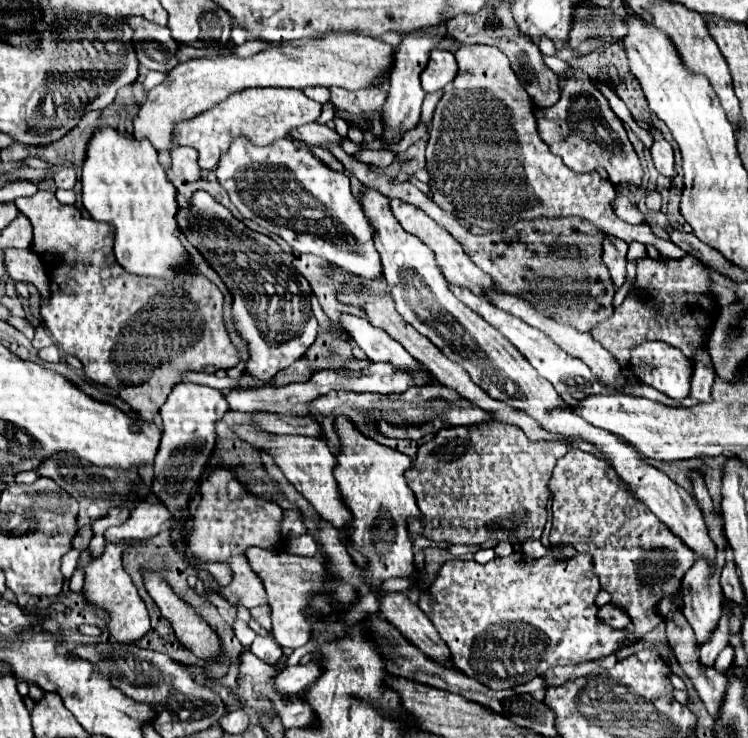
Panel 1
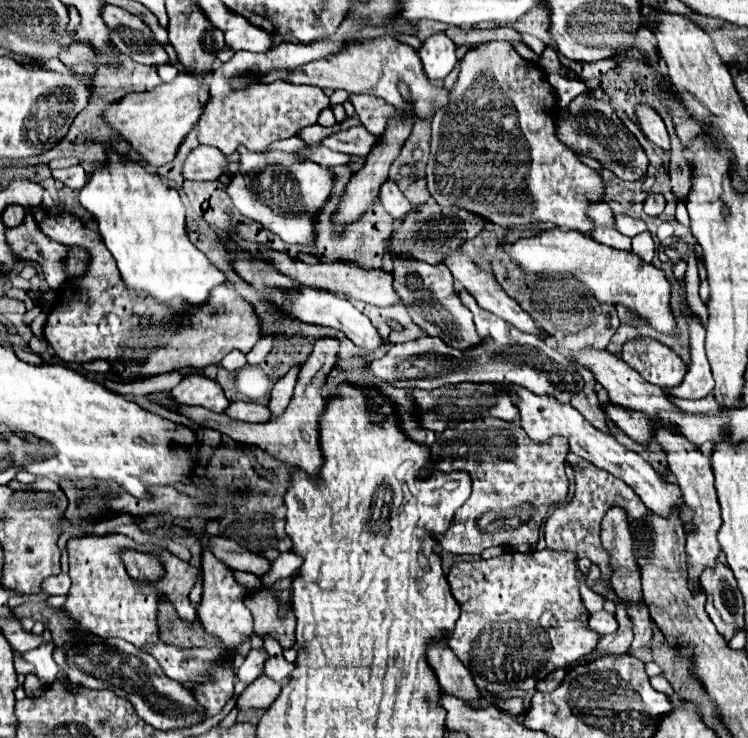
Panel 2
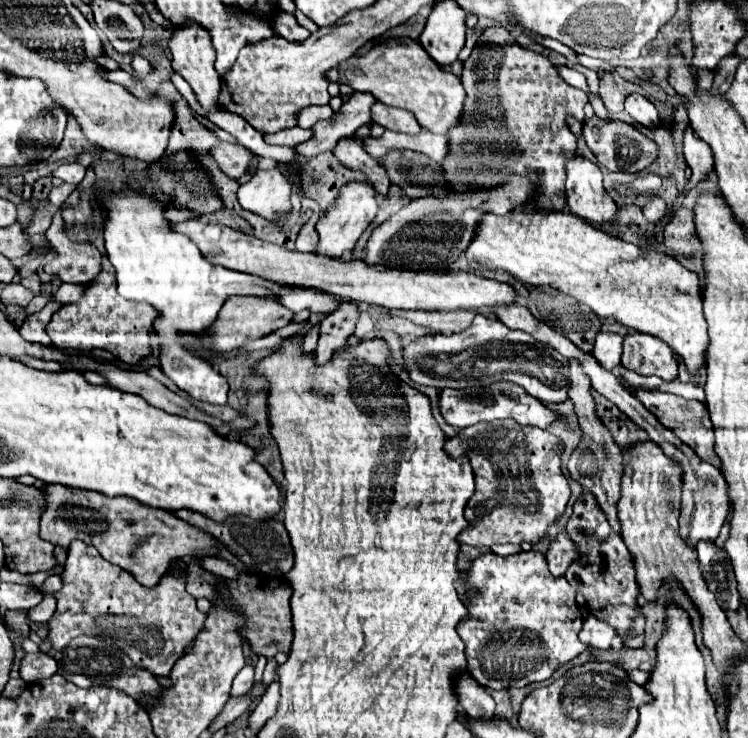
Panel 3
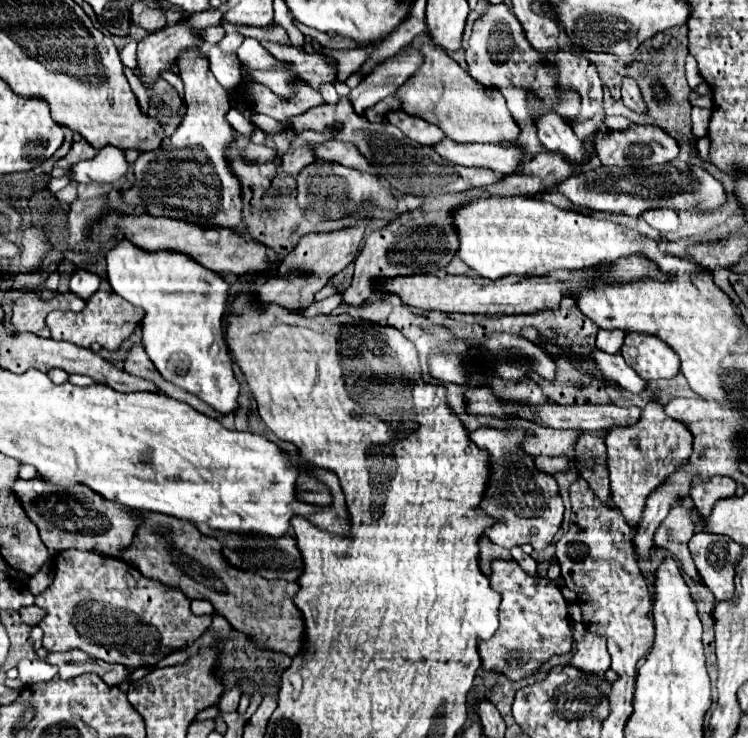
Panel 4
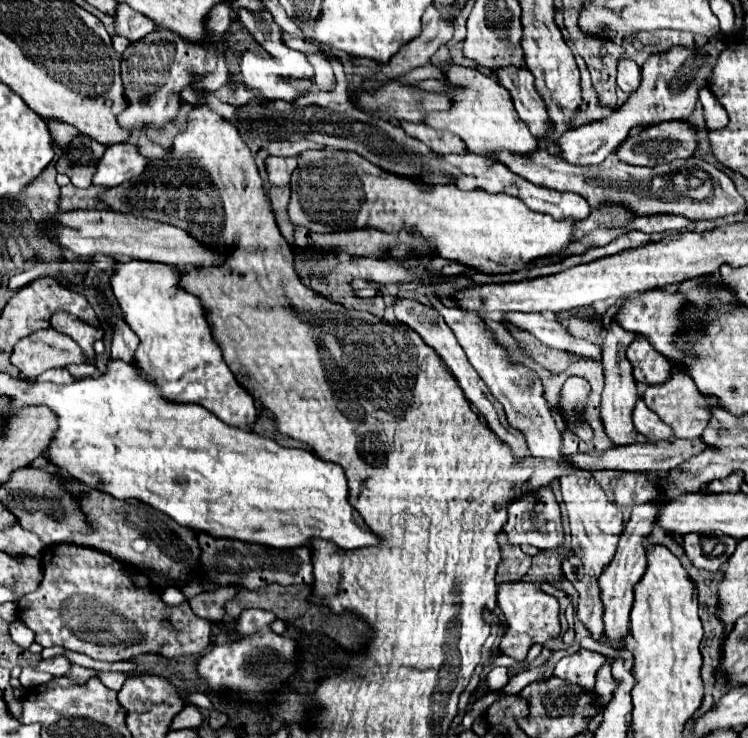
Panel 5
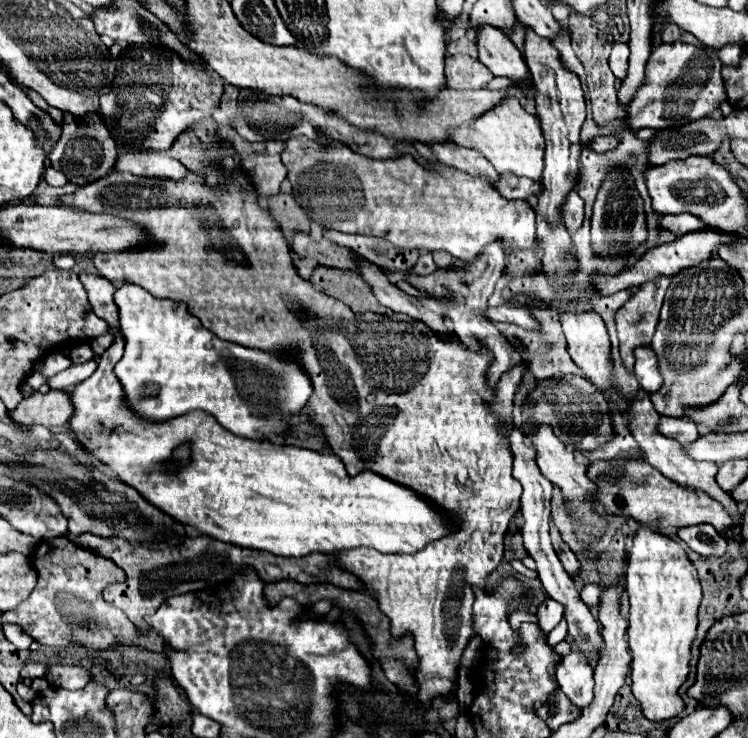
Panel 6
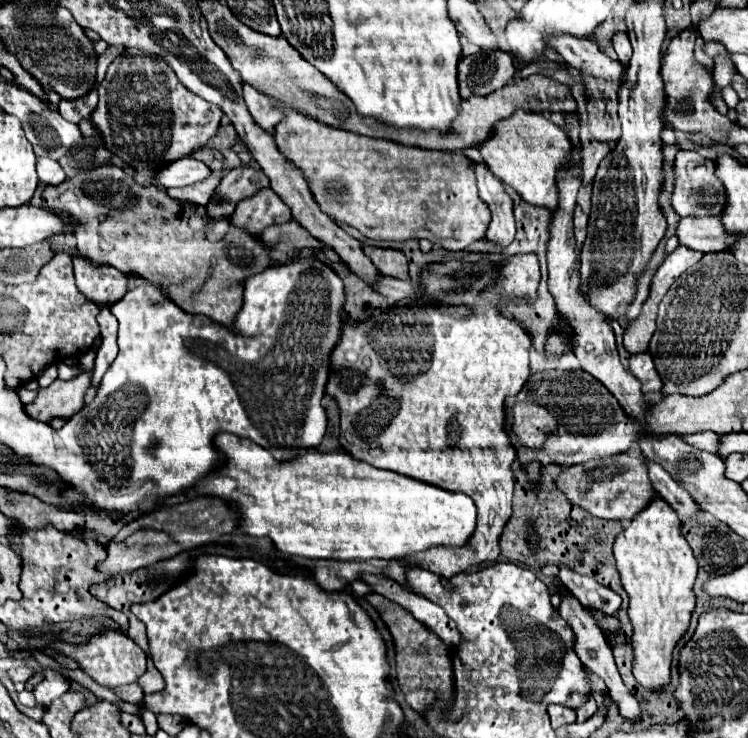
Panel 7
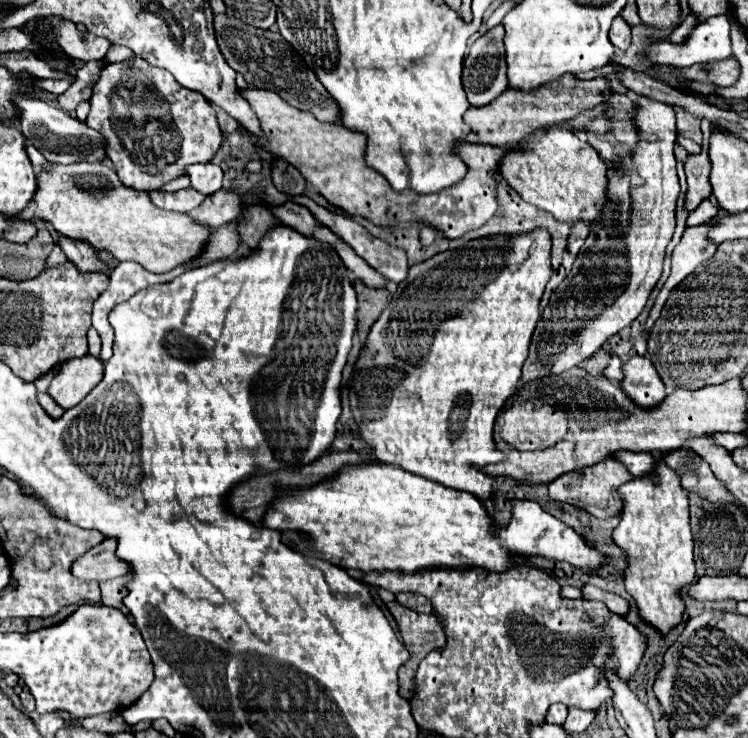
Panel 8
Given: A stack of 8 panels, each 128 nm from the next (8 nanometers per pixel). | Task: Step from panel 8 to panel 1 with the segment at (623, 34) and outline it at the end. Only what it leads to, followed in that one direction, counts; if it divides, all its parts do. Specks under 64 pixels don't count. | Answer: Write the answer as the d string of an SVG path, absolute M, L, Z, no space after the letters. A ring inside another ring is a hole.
M650 128L650 134L654 136L654 144L650 148L652 152L652 162L658 170L658 174L666 176L666 178L674 178L676 176L676 170L674 170L674 152L672 152L672 146L662 138L662 134L654 128Z

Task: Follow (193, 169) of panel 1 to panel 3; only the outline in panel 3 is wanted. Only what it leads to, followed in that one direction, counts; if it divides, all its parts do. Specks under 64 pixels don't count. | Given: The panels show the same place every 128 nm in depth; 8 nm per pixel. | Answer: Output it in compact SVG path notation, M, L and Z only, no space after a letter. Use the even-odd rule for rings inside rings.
M220 142L214 148L208 150L210 156L216 160L218 168L236 180L244 180L250 172L250 160L252 160L252 152L246 150L240 144L230 144L230 142Z

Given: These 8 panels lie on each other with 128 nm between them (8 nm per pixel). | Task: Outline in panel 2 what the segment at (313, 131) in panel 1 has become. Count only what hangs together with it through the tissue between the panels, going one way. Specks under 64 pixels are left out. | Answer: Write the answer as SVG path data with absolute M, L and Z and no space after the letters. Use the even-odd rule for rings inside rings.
M352 126L352 128L344 128L338 132L332 132L330 136L326 136L322 140L322 144L330 150L336 152L346 152L352 156L368 156L368 152L372 150L372 144L376 144L378 136L372 136L370 132L366 132L364 126Z

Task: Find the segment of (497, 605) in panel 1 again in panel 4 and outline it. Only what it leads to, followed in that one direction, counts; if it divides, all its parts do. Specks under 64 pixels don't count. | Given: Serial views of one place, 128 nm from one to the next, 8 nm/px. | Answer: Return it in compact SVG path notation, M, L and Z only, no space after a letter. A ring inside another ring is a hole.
M492 562L490 586L502 596L498 618L500 628L492 638L478 642L478 654L482 660L482 670L500 672L508 680L518 682L526 676L532 676L548 662L554 654L562 656L572 650L574 636L570 630L568 602L562 596L562 584L552 582L540 576L530 576L522 570L518 562Z

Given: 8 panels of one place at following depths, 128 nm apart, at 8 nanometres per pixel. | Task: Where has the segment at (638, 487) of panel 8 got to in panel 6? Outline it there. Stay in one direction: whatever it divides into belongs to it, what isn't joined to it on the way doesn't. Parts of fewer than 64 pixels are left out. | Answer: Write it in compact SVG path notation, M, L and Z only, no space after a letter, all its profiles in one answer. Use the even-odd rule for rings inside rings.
M642 526L632 540L632 548L626 556L626 592L630 598L628 616L628 644L632 650L632 694L642 706L642 714L650 722L664 722L684 712L684 700L680 698L680 686L690 672L692 652L690 646L698 628L698 606L702 600L702 588L696 576L696 568L686 558L684 548L668 536Z

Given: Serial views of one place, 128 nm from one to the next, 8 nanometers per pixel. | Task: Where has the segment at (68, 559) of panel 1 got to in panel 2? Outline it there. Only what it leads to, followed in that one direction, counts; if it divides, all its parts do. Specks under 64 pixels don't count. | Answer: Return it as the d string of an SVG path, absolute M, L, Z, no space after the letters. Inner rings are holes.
M67 573L50 576L42 583L42 592L49 596L67 595L71 586L71 580Z

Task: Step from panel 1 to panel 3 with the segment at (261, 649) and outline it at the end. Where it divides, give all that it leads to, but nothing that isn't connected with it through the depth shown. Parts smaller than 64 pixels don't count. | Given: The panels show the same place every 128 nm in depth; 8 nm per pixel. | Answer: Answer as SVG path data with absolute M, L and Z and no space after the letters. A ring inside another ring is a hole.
M246 664L246 666L238 672L238 676L234 678L232 696L242 696L242 694L248 692L252 686L254 686L254 666L252 666L252 664Z

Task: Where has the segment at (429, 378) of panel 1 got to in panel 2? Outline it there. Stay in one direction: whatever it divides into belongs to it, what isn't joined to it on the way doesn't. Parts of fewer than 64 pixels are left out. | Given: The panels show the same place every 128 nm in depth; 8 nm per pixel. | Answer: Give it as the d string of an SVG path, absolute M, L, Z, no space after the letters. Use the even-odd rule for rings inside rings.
M268 286L266 292L270 294L270 300L280 304L282 308L286 308L292 316L296 316L302 322L310 322L310 324L320 324L320 326L330 326L336 328L340 332L344 332L346 338L350 338L356 346L360 346L366 352L374 352L376 348L386 344L386 338L374 328L374 324L368 320L368 316L364 316L360 310L356 310L346 298L336 296L336 294L328 294L328 292L320 292L308 286L302 286L300 292L288 292L288 290L280 290L274 286Z

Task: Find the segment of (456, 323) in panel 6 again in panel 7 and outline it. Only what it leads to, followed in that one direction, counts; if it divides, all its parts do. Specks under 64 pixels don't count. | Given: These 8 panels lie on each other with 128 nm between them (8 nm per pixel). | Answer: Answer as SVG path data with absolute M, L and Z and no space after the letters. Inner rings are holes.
M474 162L472 166L476 172L476 184L478 184L480 198L492 210L492 222L486 232L486 240L496 242L498 246L504 248L514 240L514 234L516 234L512 198L506 194L504 184L496 180L496 176L482 162Z

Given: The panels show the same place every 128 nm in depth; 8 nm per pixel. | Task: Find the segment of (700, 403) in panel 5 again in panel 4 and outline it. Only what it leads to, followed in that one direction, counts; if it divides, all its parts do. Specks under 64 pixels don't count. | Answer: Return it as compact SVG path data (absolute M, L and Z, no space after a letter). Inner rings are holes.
M650 402L638 422L648 426L614 426L606 434L612 502L630 528L636 528L640 524L648 496L660 484L664 484L668 476L688 464L688 458L692 454L692 434L688 428L684 428L684 424L678 424L678 420L668 418L658 404Z

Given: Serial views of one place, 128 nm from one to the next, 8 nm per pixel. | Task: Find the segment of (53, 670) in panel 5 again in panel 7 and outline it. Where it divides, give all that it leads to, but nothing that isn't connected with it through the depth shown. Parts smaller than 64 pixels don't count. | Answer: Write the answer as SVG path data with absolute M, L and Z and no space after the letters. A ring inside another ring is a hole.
M21 666L11 670L10 675L13 683L26 683L34 675L34 672L27 666Z

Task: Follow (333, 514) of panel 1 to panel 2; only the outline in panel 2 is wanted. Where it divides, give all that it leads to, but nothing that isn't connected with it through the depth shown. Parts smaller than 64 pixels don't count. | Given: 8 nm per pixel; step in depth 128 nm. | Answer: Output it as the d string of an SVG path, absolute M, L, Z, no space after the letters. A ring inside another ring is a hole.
M334 338L316 340L314 350L308 356L308 362L298 372L298 382L296 382L294 396L292 396L288 408L284 410L282 416L274 418L272 422L250 424L250 422L234 420L226 414L210 412L206 408L188 408L188 406L182 406L180 414L186 416L188 420L194 420L196 424L202 424L206 428L214 428L222 434L228 434L232 440L236 440L240 444L262 448L264 452L272 454L274 458L278 458L280 462L284 462L286 466L290 466L294 470L302 470L308 476L320 478L320 468L324 464L324 456L320 450L320 434L318 434L318 420L320 420L320 414L324 410L324 398L320 396L320 390L326 384L328 372L336 364L336 352L338 352L338 340L334 340Z

